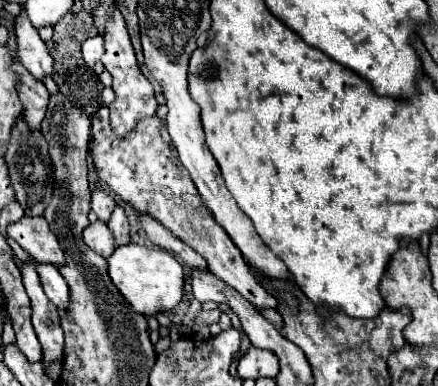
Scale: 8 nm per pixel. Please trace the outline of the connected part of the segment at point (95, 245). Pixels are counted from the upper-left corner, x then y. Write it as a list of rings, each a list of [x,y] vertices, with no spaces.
[[[102,221],[90,223],[90,225],[82,231],[82,239],[84,239],[84,243],[86,243],[94,253],[98,253],[98,255],[102,255],[102,257],[110,257],[112,251],[114,251],[114,245],[112,245],[112,243],[114,243],[114,237],[112,237],[108,225],[102,223]]]

